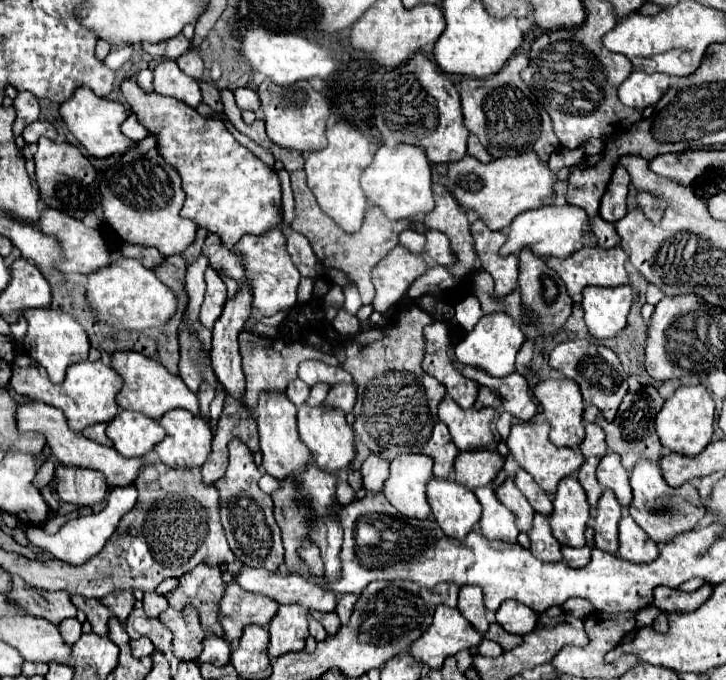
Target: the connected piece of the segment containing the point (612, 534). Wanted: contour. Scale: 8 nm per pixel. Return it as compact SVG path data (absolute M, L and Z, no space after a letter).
M605 489L595 515L595 547L603 549L611 555L617 553L619 541L617 541L617 523L621 517L621 505L617 503L611 489Z

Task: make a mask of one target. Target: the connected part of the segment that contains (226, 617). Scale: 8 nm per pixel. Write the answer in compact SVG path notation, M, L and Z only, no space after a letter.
M235 581L229 583L225 597L221 599L221 617L219 623L225 631L225 637L239 639L243 635L243 627L247 625L263 625L275 617L279 609L277 601L271 601L265 595L249 593L241 589Z

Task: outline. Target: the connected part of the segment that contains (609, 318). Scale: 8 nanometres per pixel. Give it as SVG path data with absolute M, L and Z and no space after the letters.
M585 287L583 311L585 323L593 339L615 337L625 325L631 307L631 287Z

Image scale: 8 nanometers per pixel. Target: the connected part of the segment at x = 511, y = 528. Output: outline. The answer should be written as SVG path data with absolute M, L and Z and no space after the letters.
M491 485L479 487L479 489L475 489L475 495L477 495L479 503L483 505L483 515L479 521L481 533L487 539L517 543L519 531L515 525L515 517L513 517L513 513L507 513L507 507L497 501L493 487Z

